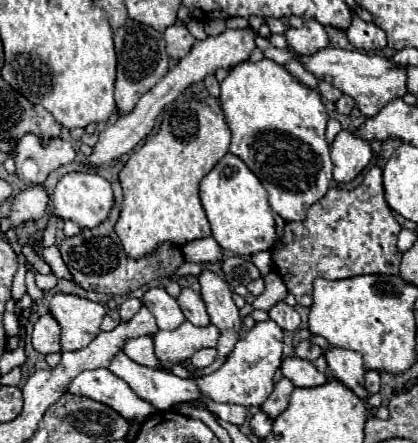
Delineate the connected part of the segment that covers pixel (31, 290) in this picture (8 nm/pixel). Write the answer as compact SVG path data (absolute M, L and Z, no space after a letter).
M27 270L25 284L27 294L29 294L35 302L39 303L44 297L44 293L36 286L34 270Z

